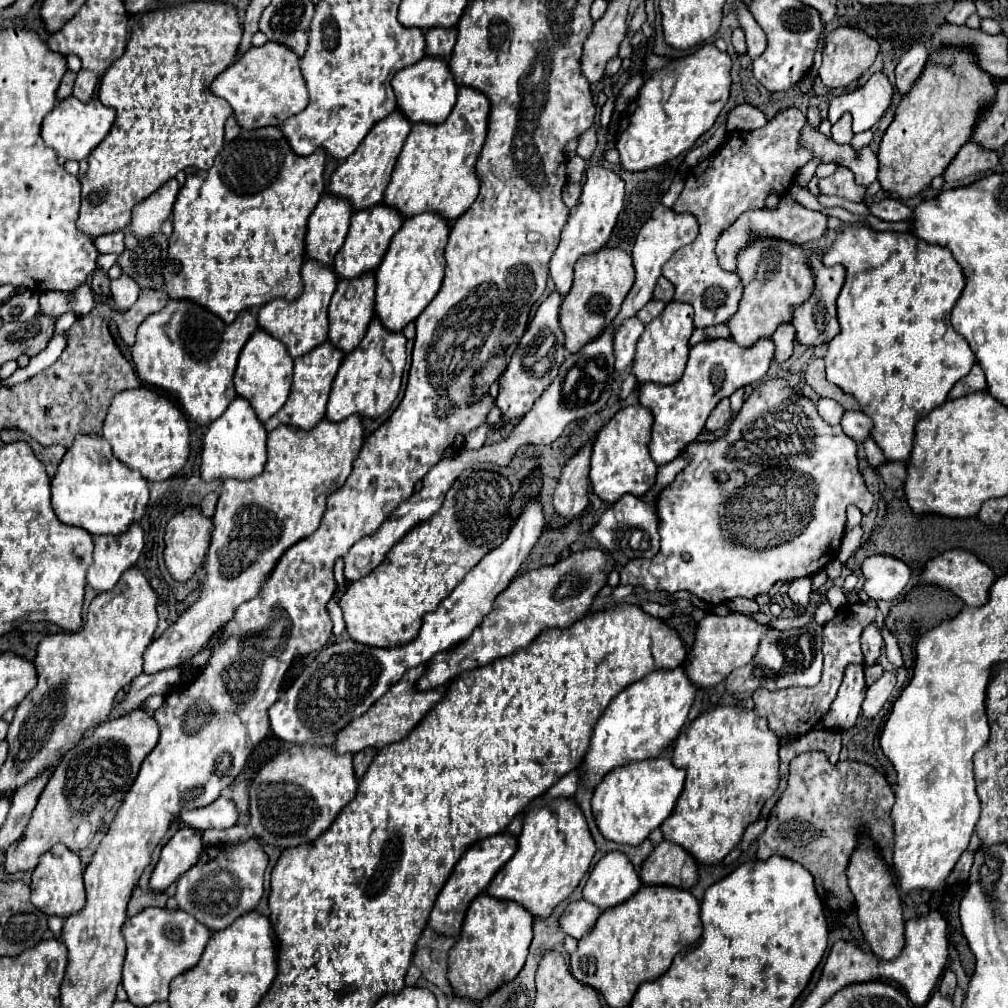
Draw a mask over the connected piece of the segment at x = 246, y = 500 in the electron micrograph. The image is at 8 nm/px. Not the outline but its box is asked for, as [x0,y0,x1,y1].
[146,414,364,674]

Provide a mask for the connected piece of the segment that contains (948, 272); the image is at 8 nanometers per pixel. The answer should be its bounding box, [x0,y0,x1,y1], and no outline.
[824,226,976,462]

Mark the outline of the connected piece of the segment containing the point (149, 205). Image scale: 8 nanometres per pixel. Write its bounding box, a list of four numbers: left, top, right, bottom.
[128,178,180,238]

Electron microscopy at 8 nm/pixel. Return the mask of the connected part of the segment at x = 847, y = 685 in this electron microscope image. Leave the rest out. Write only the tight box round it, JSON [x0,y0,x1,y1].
[824,664,866,732]

